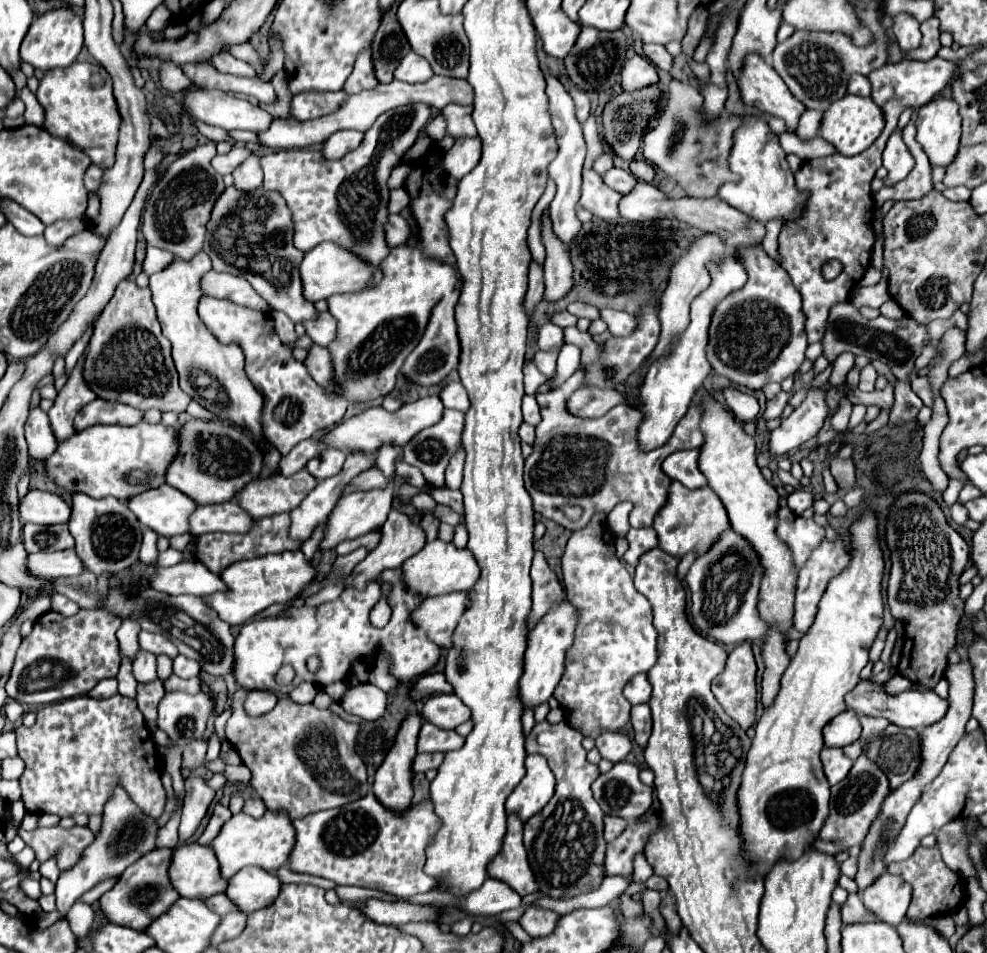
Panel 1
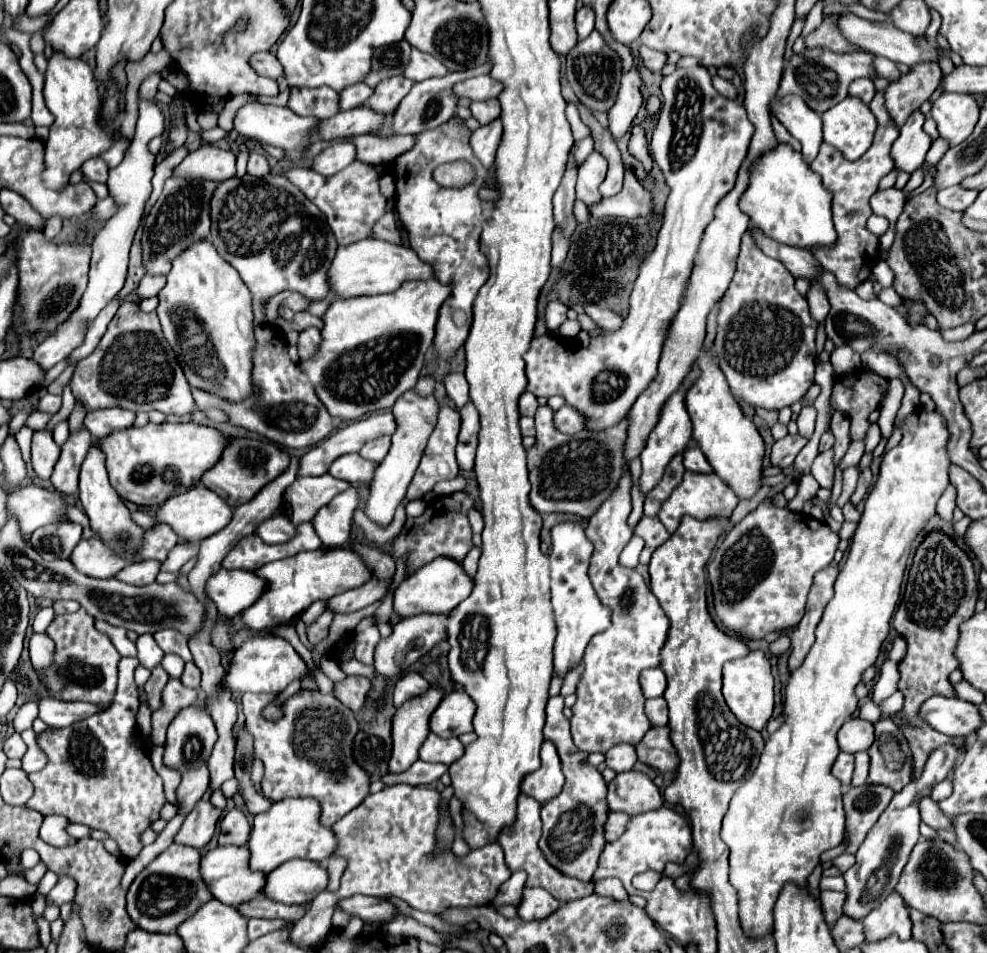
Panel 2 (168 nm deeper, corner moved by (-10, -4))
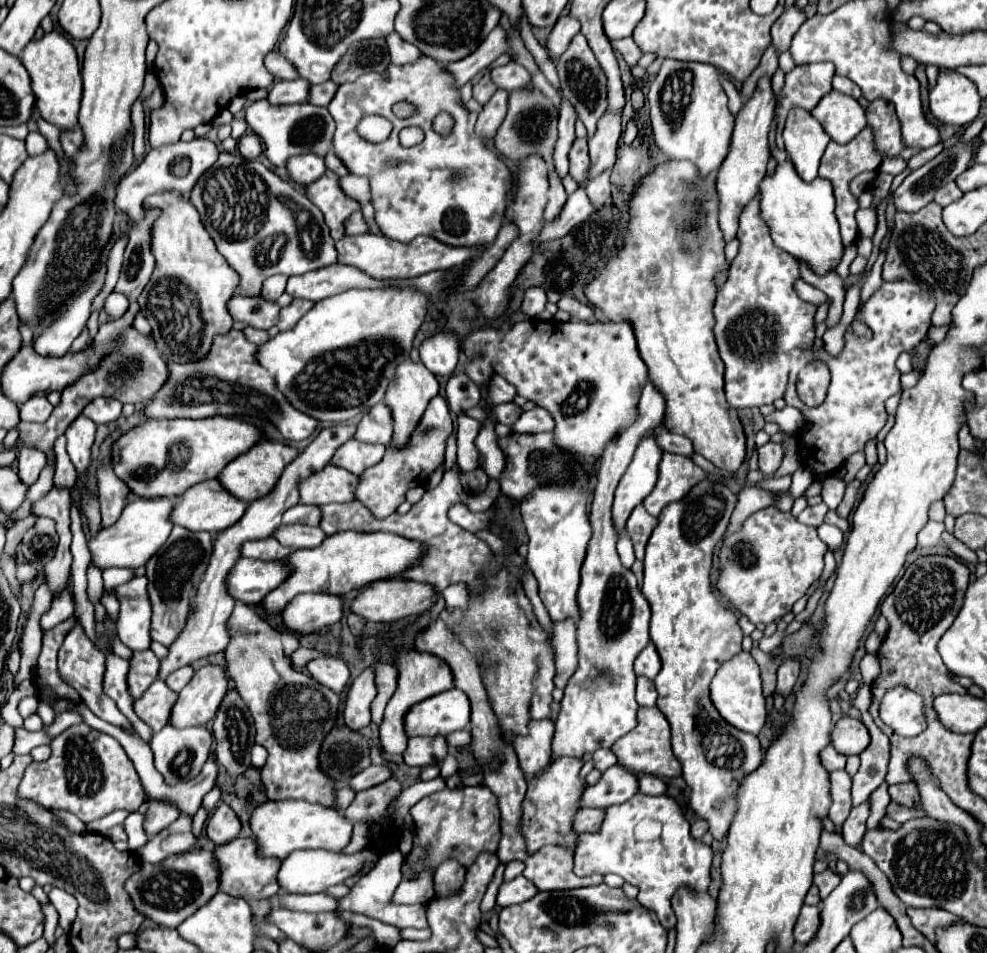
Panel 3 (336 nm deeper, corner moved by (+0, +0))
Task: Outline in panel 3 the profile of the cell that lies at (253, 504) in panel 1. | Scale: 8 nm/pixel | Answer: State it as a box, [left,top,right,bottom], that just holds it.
[300,464,358,504]

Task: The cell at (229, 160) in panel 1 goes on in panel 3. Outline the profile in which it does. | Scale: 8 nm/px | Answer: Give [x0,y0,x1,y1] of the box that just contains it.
[114,138,218,222]

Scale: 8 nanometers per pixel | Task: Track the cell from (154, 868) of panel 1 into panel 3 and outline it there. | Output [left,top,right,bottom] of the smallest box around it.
[126,848,218,928]

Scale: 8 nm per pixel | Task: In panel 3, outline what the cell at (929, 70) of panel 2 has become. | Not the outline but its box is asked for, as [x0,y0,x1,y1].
[866,100,906,156]

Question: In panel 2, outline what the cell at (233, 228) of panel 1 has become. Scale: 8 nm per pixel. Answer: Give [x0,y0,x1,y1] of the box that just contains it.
[210,174,336,324]

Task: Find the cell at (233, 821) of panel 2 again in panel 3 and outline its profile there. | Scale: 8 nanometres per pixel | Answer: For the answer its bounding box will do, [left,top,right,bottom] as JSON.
[206,804,240,844]

